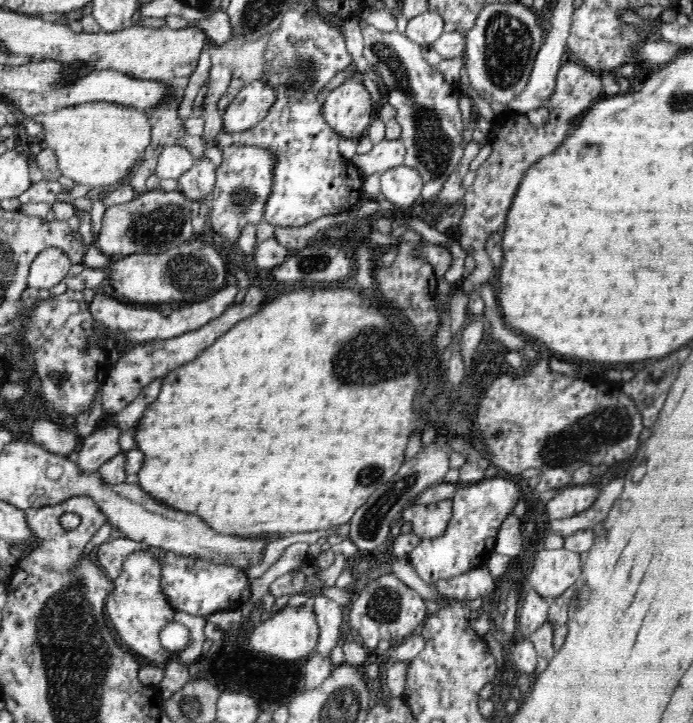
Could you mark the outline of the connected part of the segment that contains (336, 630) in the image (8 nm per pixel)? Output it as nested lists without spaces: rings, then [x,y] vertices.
[[[317,595],[310,603],[319,627],[318,646],[314,652],[320,653],[322,658],[330,658],[330,651],[337,645],[342,628],[342,605],[325,595]]]

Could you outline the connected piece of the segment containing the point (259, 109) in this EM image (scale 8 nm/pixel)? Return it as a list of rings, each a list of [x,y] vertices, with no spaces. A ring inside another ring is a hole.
[[[261,77],[245,86],[222,112],[223,128],[234,137],[254,128],[274,104],[274,89]]]

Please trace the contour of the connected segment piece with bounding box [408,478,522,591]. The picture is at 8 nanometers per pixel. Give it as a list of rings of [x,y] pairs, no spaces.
[[[490,478],[490,482],[474,482],[471,486],[461,485],[451,499],[452,512],[449,525],[442,536],[433,539],[419,540],[408,554],[408,560],[422,581],[426,581],[433,590],[433,584],[440,579],[452,577],[484,567],[495,551],[495,540],[498,529],[504,519],[514,510],[514,506],[522,499],[522,490],[513,482],[506,482],[507,478]]]

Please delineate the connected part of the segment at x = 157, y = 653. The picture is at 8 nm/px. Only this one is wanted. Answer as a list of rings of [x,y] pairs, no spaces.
[[[148,551],[128,554],[122,572],[113,581],[114,588],[105,600],[105,614],[113,633],[126,650],[134,656],[154,662],[153,666],[164,668],[166,662],[178,656],[160,643],[160,632],[173,621],[174,610],[162,592],[161,562],[155,553]]]

